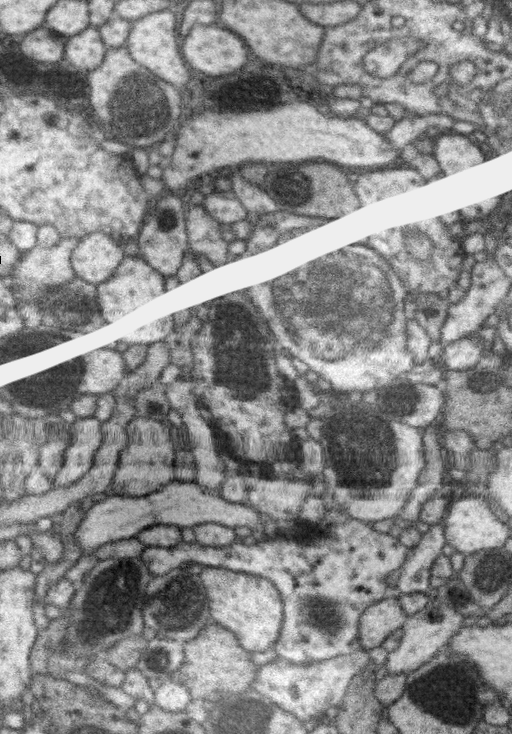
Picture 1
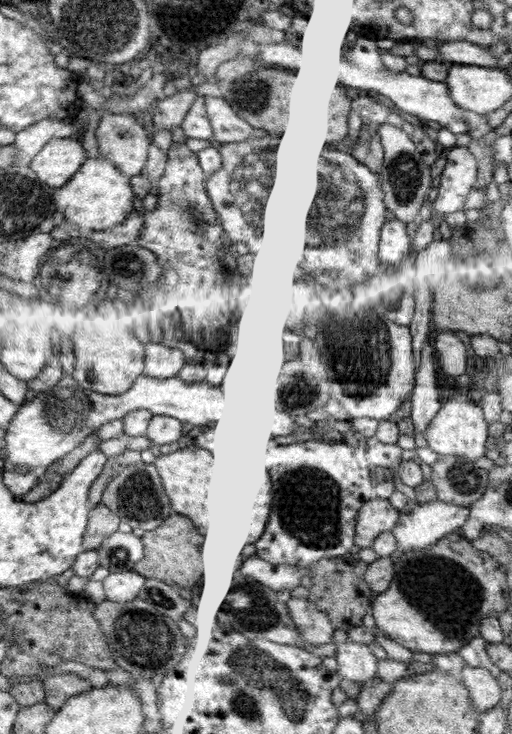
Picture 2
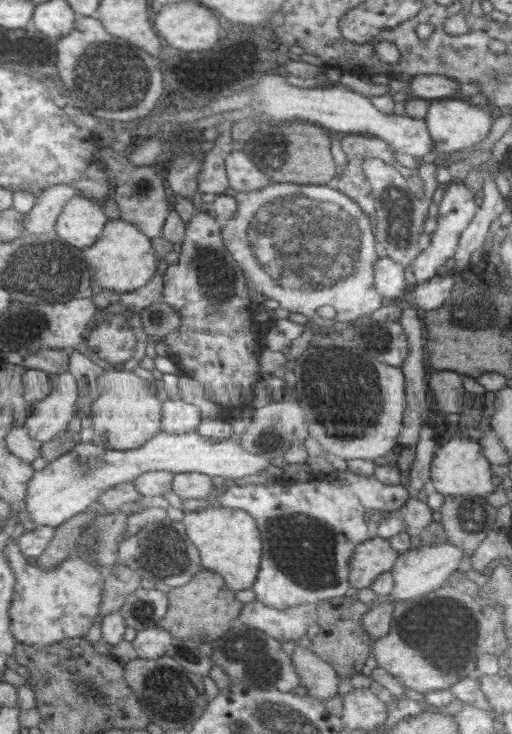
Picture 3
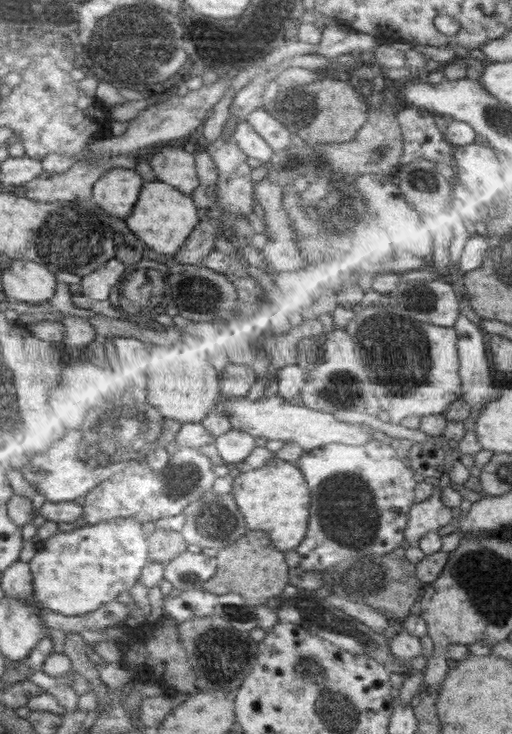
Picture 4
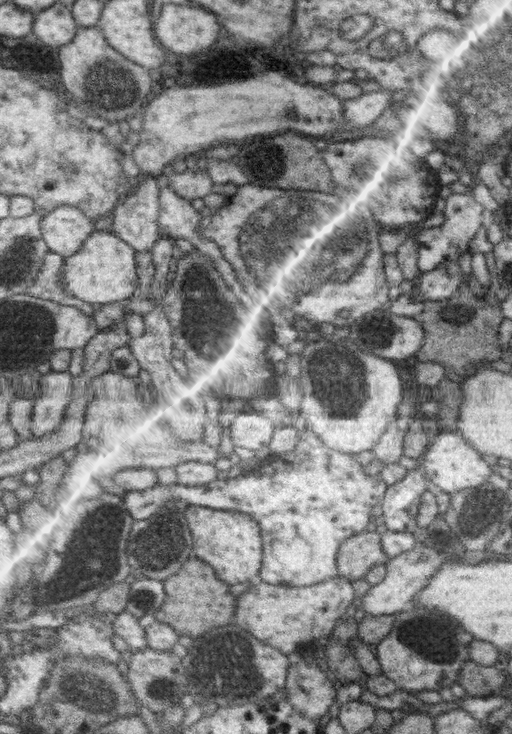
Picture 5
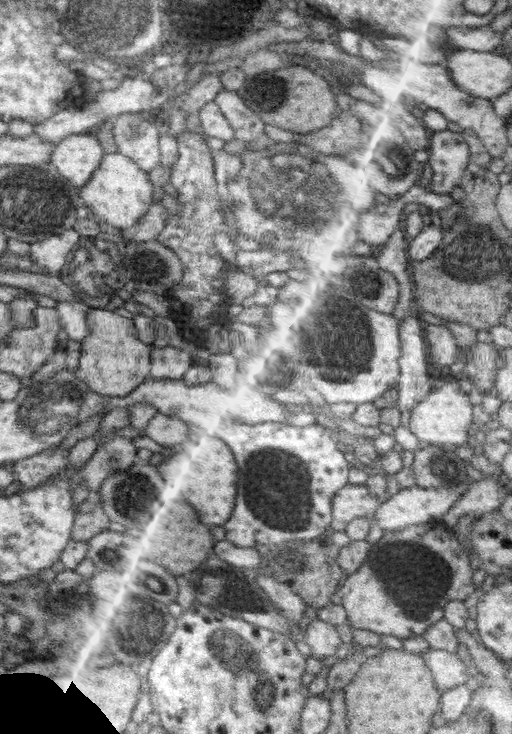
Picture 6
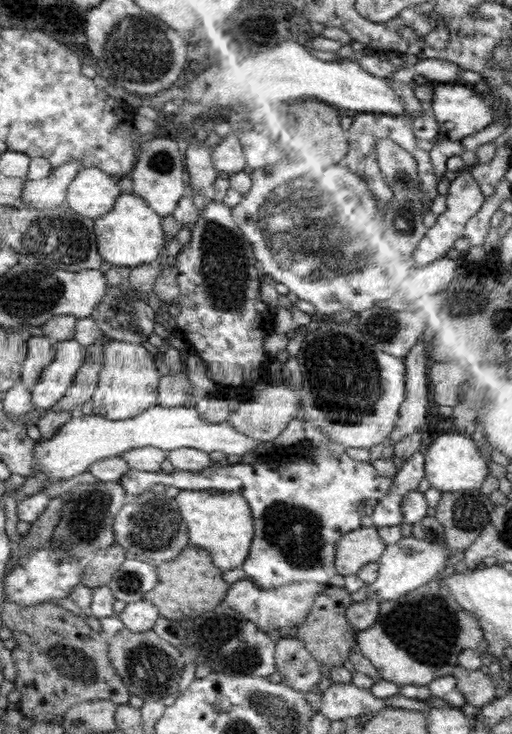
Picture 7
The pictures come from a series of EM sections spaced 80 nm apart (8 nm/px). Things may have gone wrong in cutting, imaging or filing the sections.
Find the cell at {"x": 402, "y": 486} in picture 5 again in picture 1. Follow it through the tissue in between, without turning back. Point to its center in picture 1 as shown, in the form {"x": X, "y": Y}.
{"x": 414, "y": 577}

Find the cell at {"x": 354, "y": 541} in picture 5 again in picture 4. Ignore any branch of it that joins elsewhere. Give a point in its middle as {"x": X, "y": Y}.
{"x": 432, "y": 514}

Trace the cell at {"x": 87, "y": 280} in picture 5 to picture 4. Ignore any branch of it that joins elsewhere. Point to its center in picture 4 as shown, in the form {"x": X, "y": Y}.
{"x": 164, "y": 216}

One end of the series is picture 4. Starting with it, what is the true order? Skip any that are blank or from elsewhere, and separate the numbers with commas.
4, 6, 2, 3, 7, 1, 5

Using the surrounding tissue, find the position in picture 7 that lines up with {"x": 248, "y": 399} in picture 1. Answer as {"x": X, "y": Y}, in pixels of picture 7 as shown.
{"x": 229, "y": 323}

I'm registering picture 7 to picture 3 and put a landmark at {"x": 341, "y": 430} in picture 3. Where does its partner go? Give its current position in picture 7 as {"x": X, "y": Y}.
{"x": 342, "y": 417}

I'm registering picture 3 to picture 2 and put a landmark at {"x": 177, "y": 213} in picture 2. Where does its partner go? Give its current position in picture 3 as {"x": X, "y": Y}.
{"x": 200, "y": 267}

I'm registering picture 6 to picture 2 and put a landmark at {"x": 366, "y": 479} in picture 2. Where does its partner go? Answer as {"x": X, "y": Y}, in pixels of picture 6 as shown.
{"x": 339, "y": 464}

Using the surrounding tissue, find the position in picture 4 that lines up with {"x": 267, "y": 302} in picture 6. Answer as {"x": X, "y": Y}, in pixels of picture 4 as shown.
{"x": 325, "y": 310}

